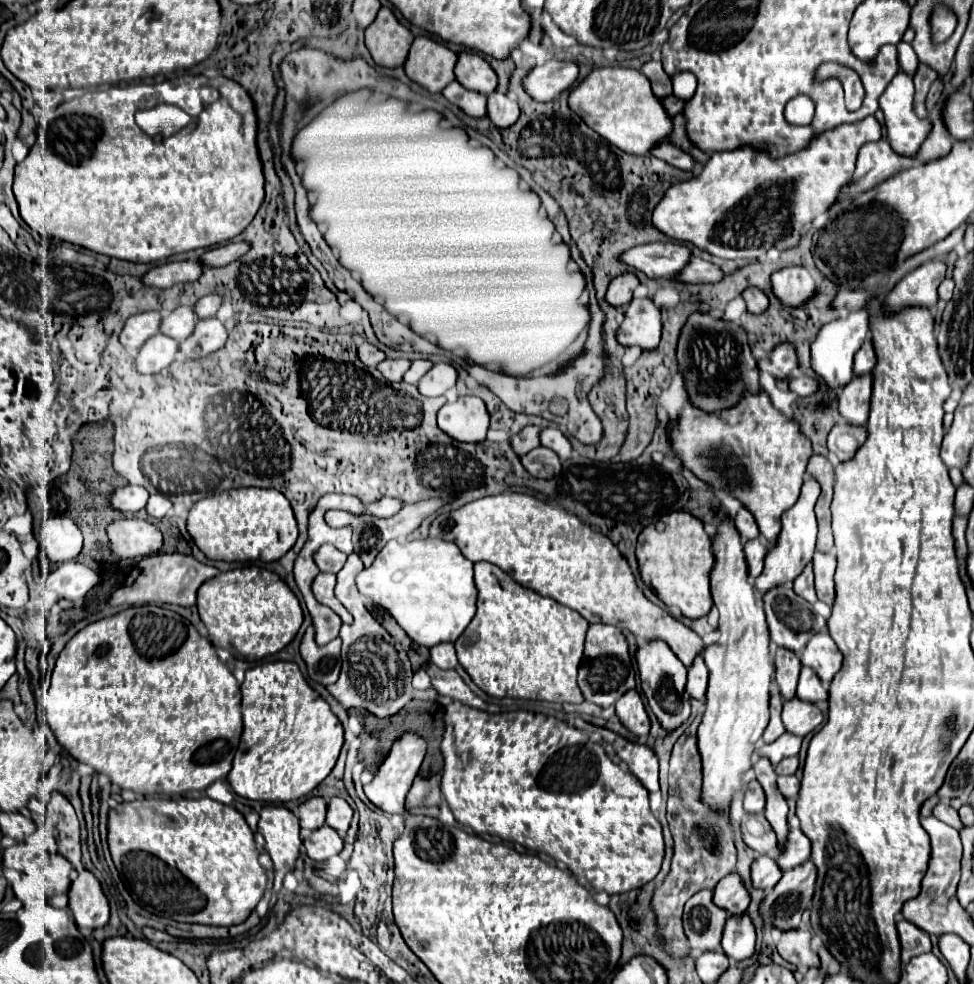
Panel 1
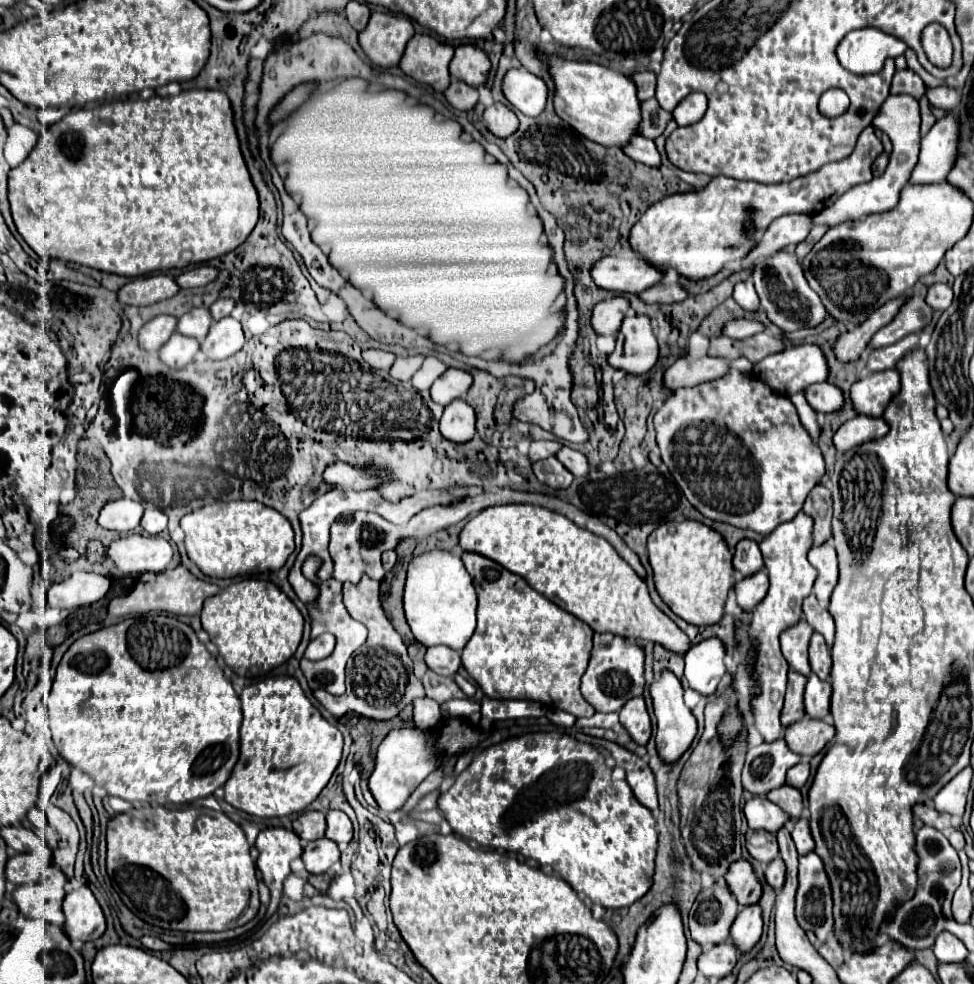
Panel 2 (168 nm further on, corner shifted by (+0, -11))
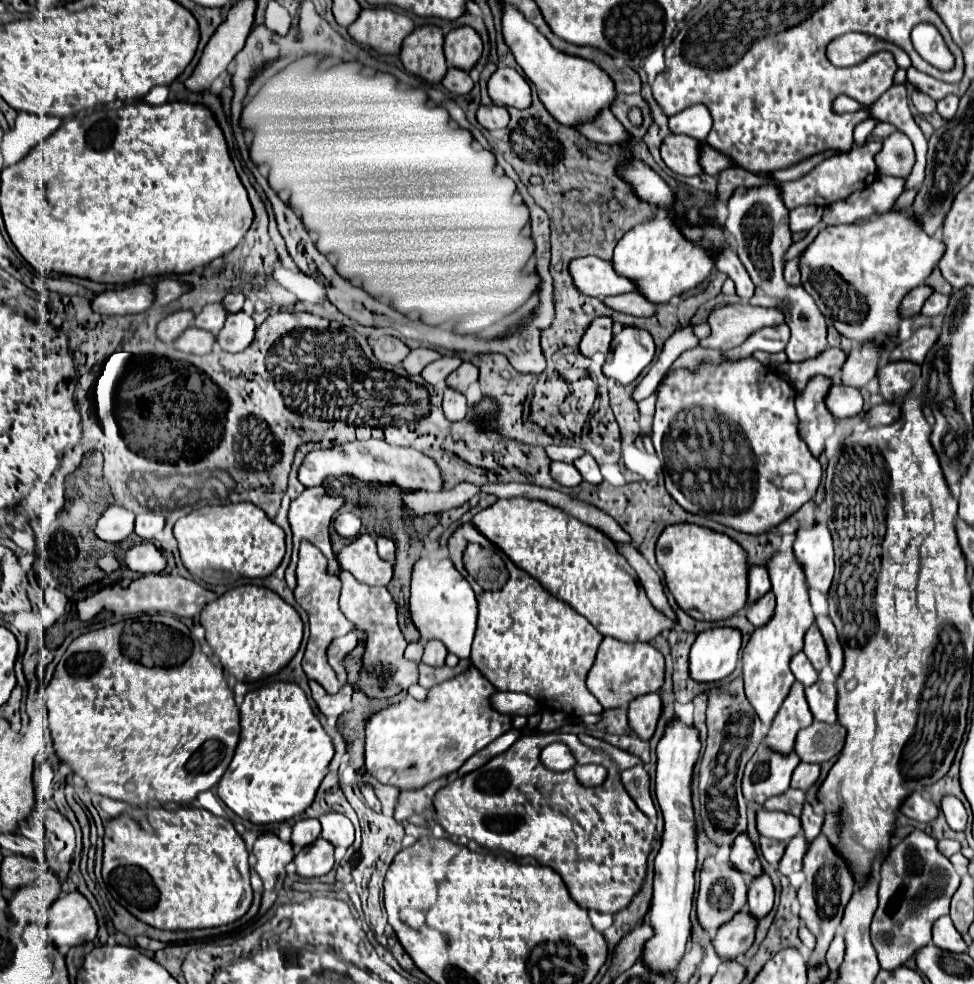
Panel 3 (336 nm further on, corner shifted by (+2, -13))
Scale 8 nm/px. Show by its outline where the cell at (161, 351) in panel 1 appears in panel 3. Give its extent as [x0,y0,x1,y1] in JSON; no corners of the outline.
[174,328,214,354]

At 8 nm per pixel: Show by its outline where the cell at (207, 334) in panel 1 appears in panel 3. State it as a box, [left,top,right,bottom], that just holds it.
[216,312,254,354]

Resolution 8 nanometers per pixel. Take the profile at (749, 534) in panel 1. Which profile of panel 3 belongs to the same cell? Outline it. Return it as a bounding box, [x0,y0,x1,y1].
[748,566,770,600]

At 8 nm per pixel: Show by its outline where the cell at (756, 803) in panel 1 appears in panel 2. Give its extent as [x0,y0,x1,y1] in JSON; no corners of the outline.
[744,796,790,834]

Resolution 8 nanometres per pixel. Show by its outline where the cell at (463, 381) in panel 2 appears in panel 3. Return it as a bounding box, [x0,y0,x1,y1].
[446,362,478,394]

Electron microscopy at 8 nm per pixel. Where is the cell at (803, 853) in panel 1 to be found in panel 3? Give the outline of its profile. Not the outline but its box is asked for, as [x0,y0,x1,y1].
[800,804,822,840]

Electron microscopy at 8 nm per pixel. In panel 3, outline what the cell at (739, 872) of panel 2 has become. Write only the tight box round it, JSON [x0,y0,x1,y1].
[730,834,762,876]

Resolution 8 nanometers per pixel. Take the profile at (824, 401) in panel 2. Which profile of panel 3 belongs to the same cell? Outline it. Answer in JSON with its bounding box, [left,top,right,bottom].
[826,382,864,418]

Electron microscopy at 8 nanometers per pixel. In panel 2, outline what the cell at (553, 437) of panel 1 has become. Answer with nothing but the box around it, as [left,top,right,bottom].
[556,446,590,476]

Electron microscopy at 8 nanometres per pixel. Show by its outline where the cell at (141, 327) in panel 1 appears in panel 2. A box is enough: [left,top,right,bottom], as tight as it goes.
[138,316,178,352]

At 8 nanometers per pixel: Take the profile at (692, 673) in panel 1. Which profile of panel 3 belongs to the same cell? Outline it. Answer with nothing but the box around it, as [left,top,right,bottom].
[690,628,742,682]

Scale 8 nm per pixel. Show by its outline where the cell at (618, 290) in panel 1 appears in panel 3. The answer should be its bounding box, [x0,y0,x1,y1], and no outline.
[580,316,612,358]

